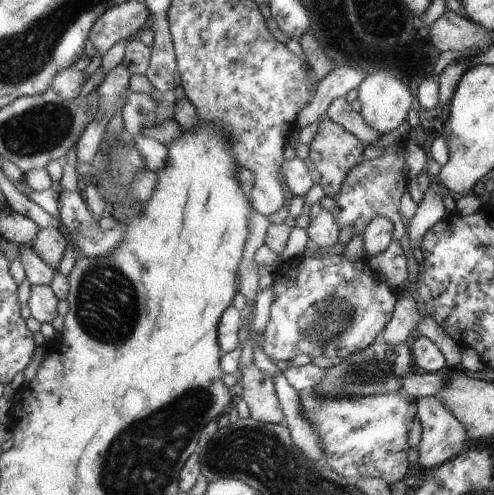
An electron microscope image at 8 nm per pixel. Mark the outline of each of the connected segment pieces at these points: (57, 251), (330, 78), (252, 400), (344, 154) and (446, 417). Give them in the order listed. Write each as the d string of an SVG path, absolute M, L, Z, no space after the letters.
M48 227L41 228L36 239L30 243L33 252L54 271L59 269L59 263L65 254L66 240L60 230Z
M337 66L326 78L319 82L315 100L309 103L304 109L304 114L300 114L297 129L303 129L315 121L330 107L330 104L339 97L346 97L348 92L357 88L366 77L360 70L352 68L342 68Z
M254 363L248 369L240 371L238 378L242 386L240 400L248 403L251 418L263 424L280 424L284 414L275 390L275 382Z
M326 120L320 124L318 133L310 143L310 160L318 169L318 174L322 176L322 183L320 184L326 193L326 197L334 199L341 190L342 184L347 180L351 171L355 167L359 167L364 161L363 155L365 152L365 145L346 130L340 124Z
M437 395L420 397L418 418L422 425L422 440L416 447L420 453L422 472L450 461L469 444L466 428L452 415Z

